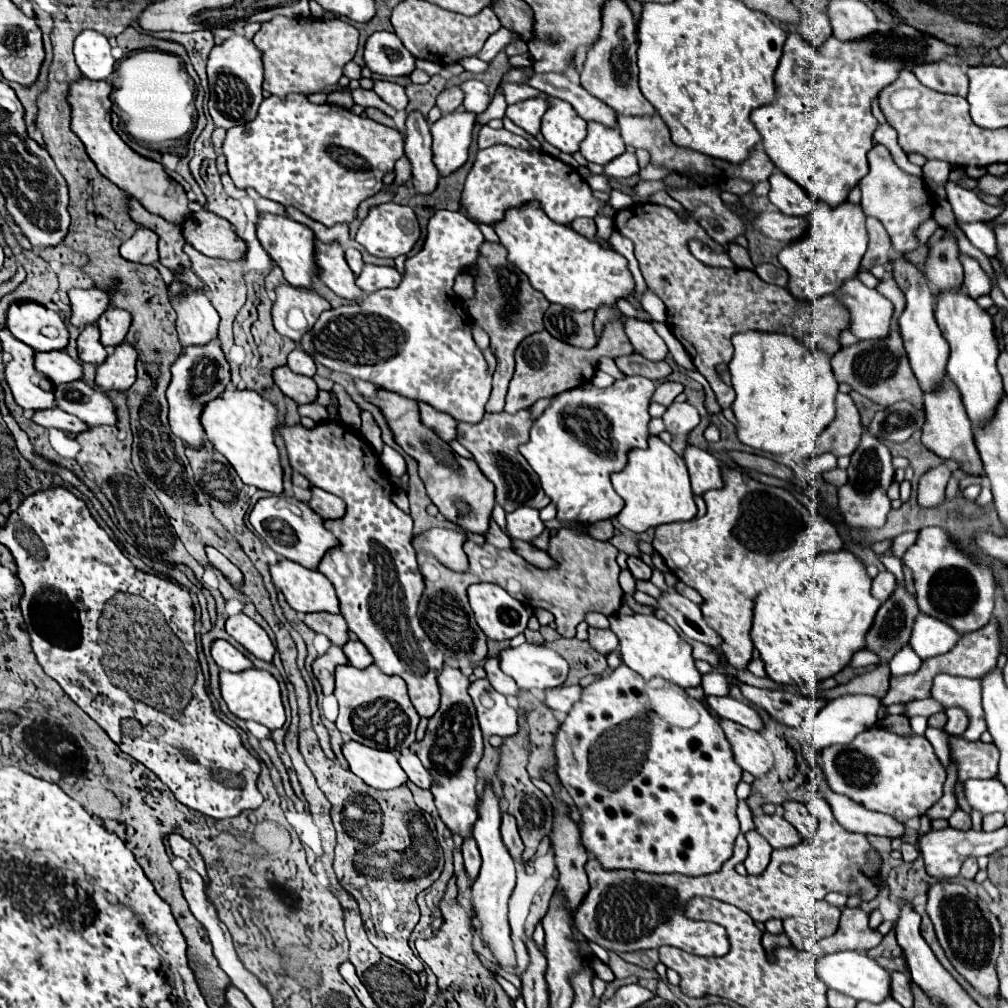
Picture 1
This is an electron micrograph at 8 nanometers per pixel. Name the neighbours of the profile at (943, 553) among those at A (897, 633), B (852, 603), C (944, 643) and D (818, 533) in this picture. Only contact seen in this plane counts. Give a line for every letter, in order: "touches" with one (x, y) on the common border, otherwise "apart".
A: touches (917, 603)
B: apart
C: touches (942, 620)
D: apart

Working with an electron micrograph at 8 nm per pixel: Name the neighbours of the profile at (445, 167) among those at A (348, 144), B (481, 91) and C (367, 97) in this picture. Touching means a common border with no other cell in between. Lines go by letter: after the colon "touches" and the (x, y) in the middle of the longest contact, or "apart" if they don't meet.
A: apart
B: touches (468, 111)
C: apart

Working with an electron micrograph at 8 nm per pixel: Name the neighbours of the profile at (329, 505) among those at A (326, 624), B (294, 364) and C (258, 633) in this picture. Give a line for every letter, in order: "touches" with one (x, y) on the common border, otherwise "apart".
A: apart
B: apart
C: apart

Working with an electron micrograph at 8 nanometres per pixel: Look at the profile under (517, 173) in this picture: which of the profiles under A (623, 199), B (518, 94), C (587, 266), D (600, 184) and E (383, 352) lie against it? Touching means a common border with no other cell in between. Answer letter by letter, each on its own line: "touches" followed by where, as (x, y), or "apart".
A: touches (611, 206)
B: apart
C: touches (540, 210)
D: touches (588, 184)
E: touches (467, 217)

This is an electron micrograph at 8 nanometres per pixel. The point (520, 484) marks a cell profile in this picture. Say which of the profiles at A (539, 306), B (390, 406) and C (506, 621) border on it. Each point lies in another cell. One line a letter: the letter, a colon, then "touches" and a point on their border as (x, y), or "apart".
A: touches (493, 412)
B: touches (487, 479)
C: apart

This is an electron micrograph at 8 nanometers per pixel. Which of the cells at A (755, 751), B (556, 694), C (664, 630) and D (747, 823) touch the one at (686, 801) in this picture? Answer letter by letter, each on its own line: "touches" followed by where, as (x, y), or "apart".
A: touches (730, 745)
B: touches (576, 701)
C: touches (634, 671)
D: touches (737, 817)

